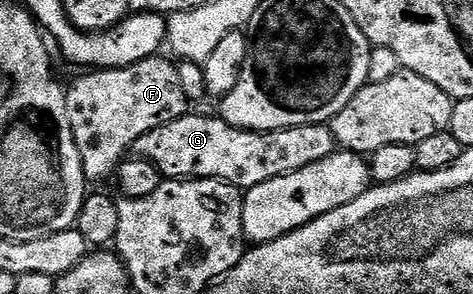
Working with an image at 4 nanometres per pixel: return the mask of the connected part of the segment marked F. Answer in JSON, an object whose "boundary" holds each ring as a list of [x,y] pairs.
{"boundary":[[[156,54],[124,68],[87,70],[69,84],[69,126],[73,130],[73,142],[77,142],[88,181],[114,177],[141,134],[188,115],[189,93],[185,86],[181,86],[179,64],[164,56]]]}

